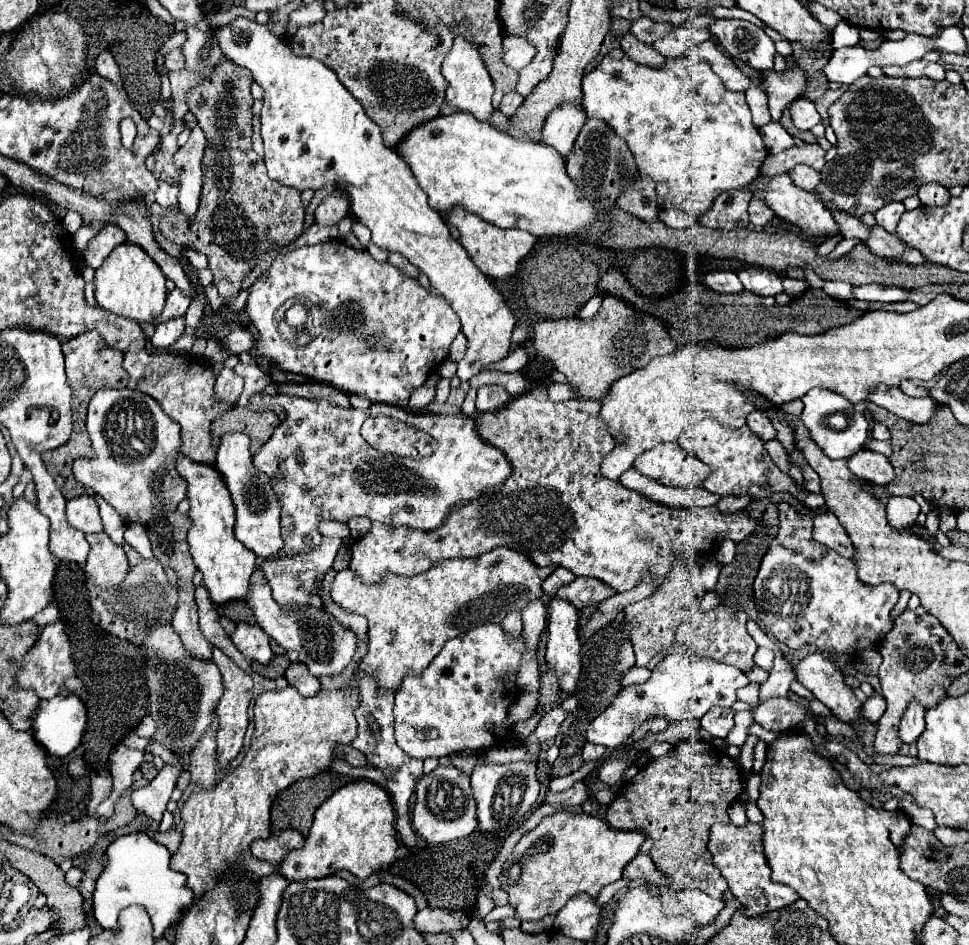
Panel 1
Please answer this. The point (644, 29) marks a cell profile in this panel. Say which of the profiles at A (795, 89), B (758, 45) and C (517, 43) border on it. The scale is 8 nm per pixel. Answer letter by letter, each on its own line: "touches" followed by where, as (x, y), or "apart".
A: apart
B: apart
C: apart

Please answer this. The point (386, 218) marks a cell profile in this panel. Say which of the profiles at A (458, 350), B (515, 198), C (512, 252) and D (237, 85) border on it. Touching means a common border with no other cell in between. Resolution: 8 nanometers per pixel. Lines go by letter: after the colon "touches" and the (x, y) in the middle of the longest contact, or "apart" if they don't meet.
A: touches (466, 347)
B: touches (417, 181)
C: touches (474, 262)
D: touches (277, 180)

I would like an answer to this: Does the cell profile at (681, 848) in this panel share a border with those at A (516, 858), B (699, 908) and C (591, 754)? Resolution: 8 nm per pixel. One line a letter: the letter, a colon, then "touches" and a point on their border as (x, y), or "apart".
A: touches (626, 829)
B: touches (697, 888)
C: apart

